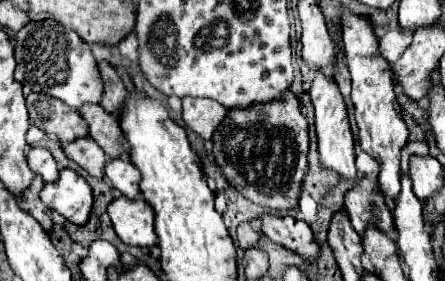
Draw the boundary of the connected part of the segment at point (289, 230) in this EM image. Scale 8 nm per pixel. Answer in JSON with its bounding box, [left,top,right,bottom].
[258,215,320,263]

